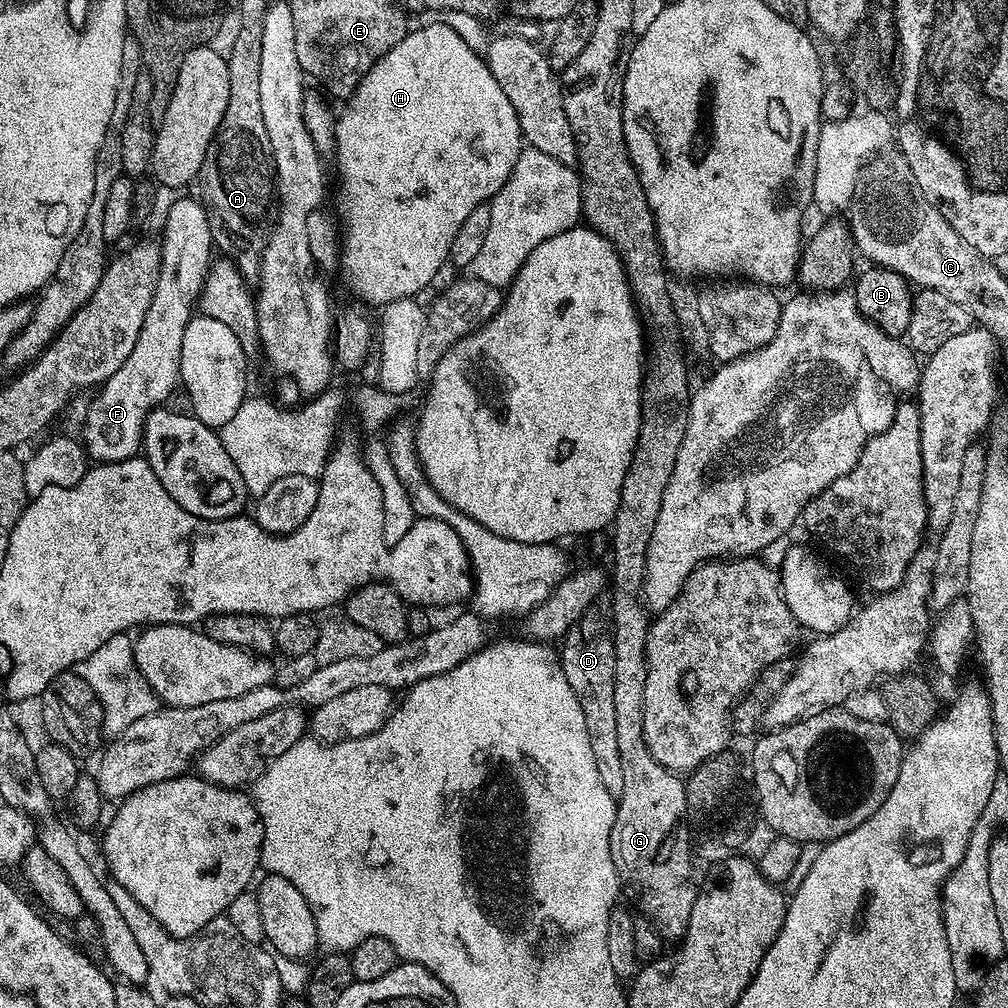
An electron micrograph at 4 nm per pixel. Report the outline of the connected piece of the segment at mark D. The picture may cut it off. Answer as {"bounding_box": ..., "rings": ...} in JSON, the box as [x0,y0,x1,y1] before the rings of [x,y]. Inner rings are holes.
{"bounding_box":[558,618,622,798],"rings":[[[581,618],[563,641],[564,649],[559,649],[558,659],[564,677],[570,682],[578,702],[582,706],[582,714],[586,714],[586,734],[590,738],[590,750],[594,750],[594,763],[598,765],[598,778],[602,778],[602,786],[610,790],[614,798],[622,794],[622,758],[618,755],[618,733],[616,715],[614,715],[614,646],[611,635],[596,620]]]}

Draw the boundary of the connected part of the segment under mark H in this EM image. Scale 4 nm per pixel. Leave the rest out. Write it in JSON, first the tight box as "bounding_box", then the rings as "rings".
{"bounding_box":[336,22,522,306],"rings":[[[443,22],[428,24],[425,28],[413,27],[407,36],[387,52],[377,64],[360,79],[360,85],[351,96],[347,97],[344,113],[336,116],[336,172],[340,175],[340,212],[342,221],[342,269],[348,288],[360,300],[368,304],[383,306],[396,299],[419,297],[419,292],[435,278],[443,264],[449,263],[450,242],[454,242],[454,234],[462,227],[462,222],[470,218],[470,214],[478,206],[488,204],[492,197],[502,190],[506,178],[510,178],[510,170],[514,170],[514,162],[518,162],[518,154],[522,150],[522,137],[518,114],[514,114],[514,106],[510,106],[510,98],[506,98],[502,86],[490,74],[487,59],[481,53],[466,46],[464,39],[450,26]]]}

